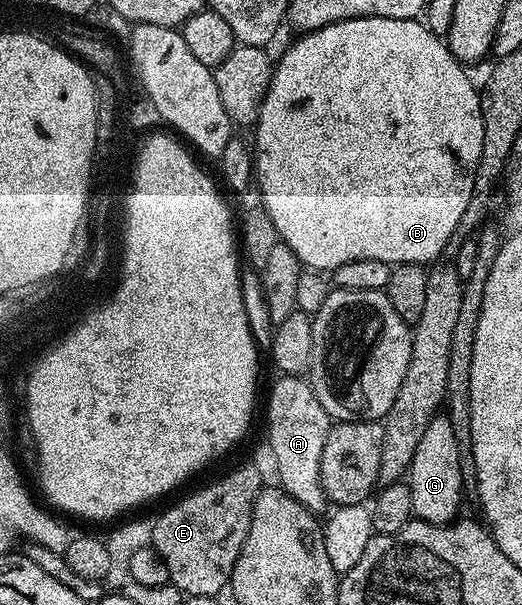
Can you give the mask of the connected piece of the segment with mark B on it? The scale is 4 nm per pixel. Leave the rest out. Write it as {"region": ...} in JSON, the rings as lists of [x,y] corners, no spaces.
{"region":[[[362,17],[361,19],[343,19],[337,23],[326,25],[317,31],[309,31],[301,34],[300,39],[296,39],[280,55],[280,60],[275,60],[272,69],[272,80],[270,81],[264,99],[260,102],[260,111],[256,114],[254,132],[256,131],[256,147],[254,143],[254,183],[260,186],[260,199],[262,208],[273,222],[274,229],[279,235],[279,242],[285,243],[291,251],[300,259],[305,268],[317,273],[331,273],[336,268],[347,263],[357,263],[360,259],[373,259],[382,261],[389,265],[399,265],[401,263],[419,263],[421,265],[432,265],[441,258],[440,255],[448,247],[448,242],[452,239],[452,234],[460,231],[462,213],[466,213],[466,205],[470,205],[470,197],[474,193],[474,181],[476,180],[476,170],[478,161],[482,157],[482,141],[484,140],[484,118],[480,108],[481,92],[478,87],[472,84],[472,79],[467,75],[465,64],[457,61],[452,55],[452,50],[448,48],[447,42],[441,36],[436,35],[420,19],[391,19],[390,17]]]}

